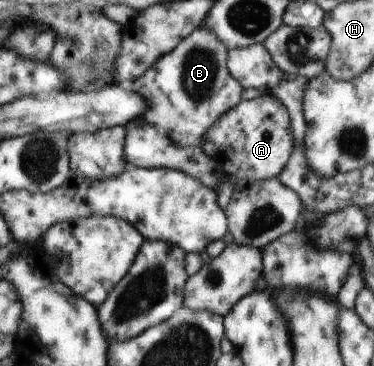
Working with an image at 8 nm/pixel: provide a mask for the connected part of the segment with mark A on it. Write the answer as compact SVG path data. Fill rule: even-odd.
M271 94L241 101L217 118L205 136L207 138L202 148L236 182L239 179L257 182L279 177L295 152L296 136L292 130L292 117L284 103Z

